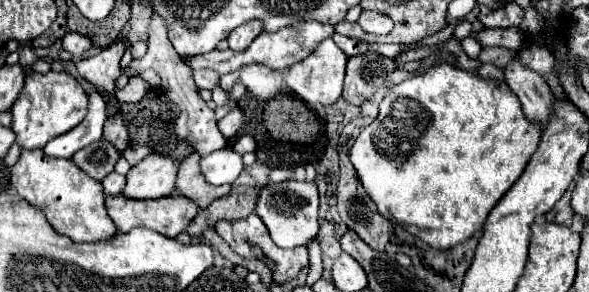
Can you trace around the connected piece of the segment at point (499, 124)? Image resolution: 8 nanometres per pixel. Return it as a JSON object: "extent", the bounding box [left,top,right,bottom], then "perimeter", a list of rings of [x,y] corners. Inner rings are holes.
{"extent":[350,64,542,250],"perimeter":[[[440,64],[440,66],[428,68],[426,72],[422,72],[418,76],[412,76],[412,78],[408,78],[408,80],[404,80],[404,82],[400,82],[394,88],[388,90],[388,94],[380,102],[380,114],[378,114],[378,118],[360,132],[360,136],[356,138],[354,146],[350,148],[350,162],[354,164],[356,174],[358,174],[360,182],[362,182],[362,186],[366,188],[368,196],[376,204],[380,216],[394,220],[402,228],[406,226],[404,230],[408,230],[412,236],[424,240],[432,248],[448,250],[448,248],[454,248],[456,244],[460,244],[462,240],[472,238],[476,232],[482,230],[488,212],[496,206],[496,202],[508,192],[508,188],[524,172],[526,164],[530,162],[532,154],[536,152],[536,148],[540,144],[540,136],[542,136],[542,132],[538,132],[538,124],[530,124],[526,120],[526,116],[522,112],[522,106],[520,106],[520,100],[514,96],[514,92],[504,82],[484,80],[478,74],[470,74],[470,72],[460,70],[456,66],[450,66],[450,64]]]}

